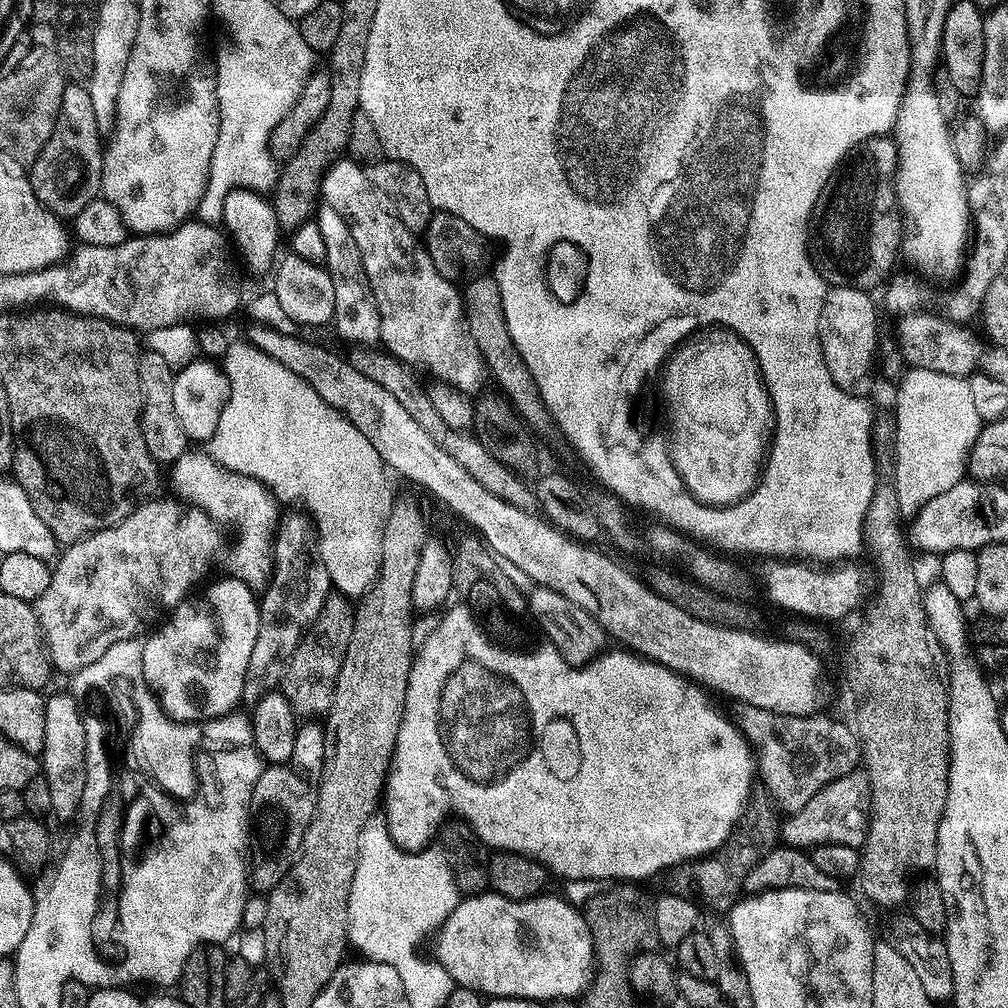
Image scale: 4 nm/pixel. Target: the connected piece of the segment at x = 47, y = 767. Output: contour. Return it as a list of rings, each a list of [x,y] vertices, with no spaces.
[[[69,691],[58,692],[45,699],[46,743],[40,755],[41,773],[46,778],[50,789],[51,813],[62,820],[70,819],[78,810],[83,798],[87,797],[86,750],[90,743],[86,740],[85,717],[80,712],[80,702]]]

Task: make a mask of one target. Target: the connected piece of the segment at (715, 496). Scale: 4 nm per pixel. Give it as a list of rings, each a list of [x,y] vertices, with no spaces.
[[[725,333],[703,335],[700,340],[692,343],[691,347],[684,348],[684,351],[676,356],[676,360],[673,360],[672,372],[668,372],[668,401],[667,410],[669,412],[670,425],[676,431],[676,438],[669,444],[668,448],[672,464],[689,493],[701,504],[707,504],[709,507],[727,507],[729,504],[734,504],[740,499],[745,499],[759,481],[762,465],[775,425],[771,400],[763,384],[763,376],[760,374],[760,367],[757,366],[756,356],[752,348],[741,337]]]

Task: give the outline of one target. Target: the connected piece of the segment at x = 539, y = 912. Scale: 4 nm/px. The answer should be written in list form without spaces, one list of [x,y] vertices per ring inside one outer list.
[[[491,890],[480,893],[479,896],[464,896],[457,903],[456,908],[451,912],[446,921],[446,933],[448,932],[448,957],[443,957],[444,968],[450,974],[453,985],[461,988],[469,988],[480,993],[485,998],[518,998],[519,1000],[568,1000],[571,996],[583,997],[589,991],[594,980],[594,969],[597,967],[596,954],[592,946],[592,935],[588,924],[584,920],[583,911],[556,896],[541,894],[532,900],[511,900]]]

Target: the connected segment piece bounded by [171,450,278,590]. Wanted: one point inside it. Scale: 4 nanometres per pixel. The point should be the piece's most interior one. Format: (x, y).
(240, 500)

